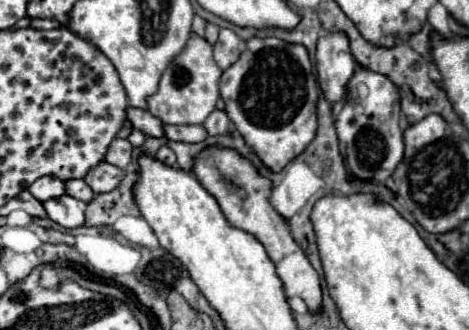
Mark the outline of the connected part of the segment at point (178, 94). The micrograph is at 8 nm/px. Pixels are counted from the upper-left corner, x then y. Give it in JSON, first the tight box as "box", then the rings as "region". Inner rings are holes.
{"box":[147,32,221,124],"region":[[[191,32],[185,48],[165,68],[157,92],[147,98],[147,110],[165,124],[203,124],[215,110],[215,102],[219,98],[219,76],[221,68],[213,60],[213,46],[205,38]]]}

